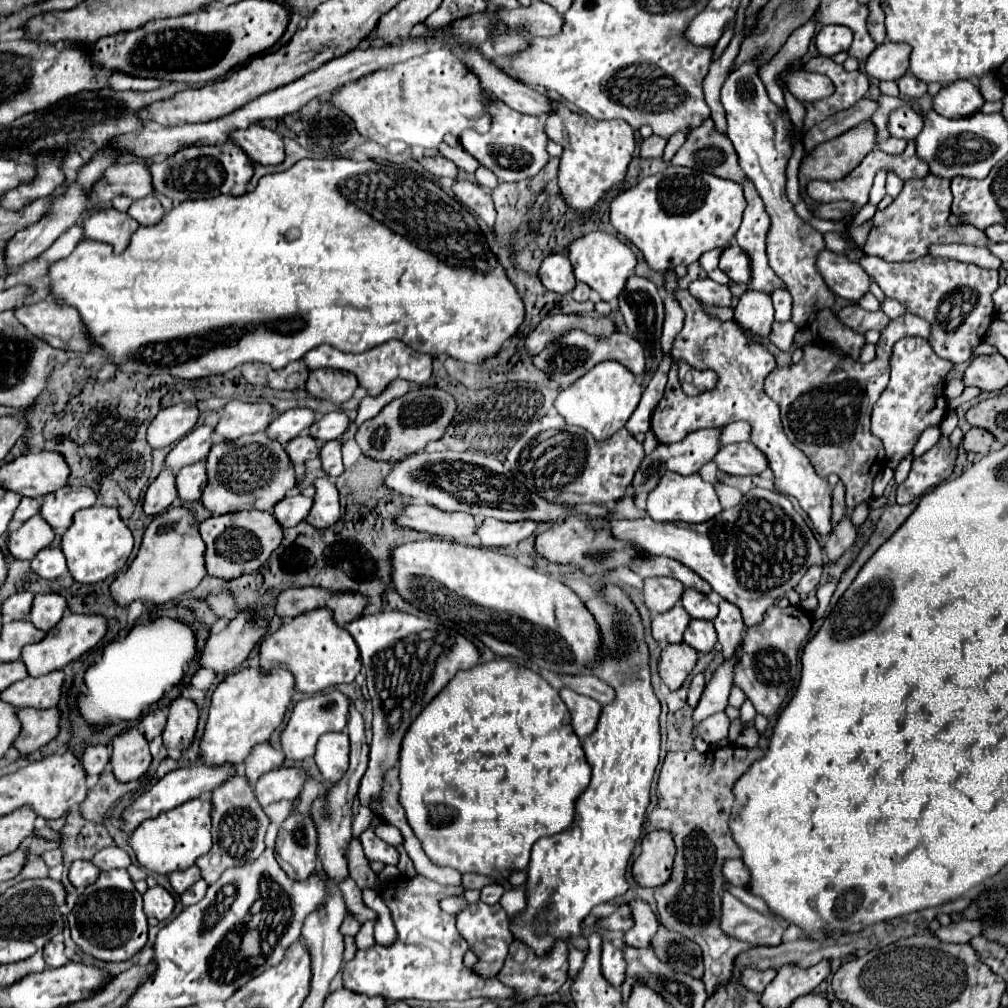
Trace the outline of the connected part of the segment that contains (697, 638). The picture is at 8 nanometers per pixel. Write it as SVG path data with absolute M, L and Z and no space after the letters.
M692 620L686 628L684 642L692 646L696 652L708 654L716 646L716 630L710 620Z

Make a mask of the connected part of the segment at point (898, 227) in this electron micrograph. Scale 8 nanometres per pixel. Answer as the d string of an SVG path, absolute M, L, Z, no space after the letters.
M930 174L924 180L904 182L904 188L898 194L898 198L894 198L888 208L876 212L876 216L872 218L874 228L870 230L864 252L872 256L880 256L888 262L904 262L904 260L916 260L920 256L926 256L930 244L964 242L964 244L986 246L988 238L982 230L948 224L950 204L952 204L950 182L944 182L944 178L932 178Z

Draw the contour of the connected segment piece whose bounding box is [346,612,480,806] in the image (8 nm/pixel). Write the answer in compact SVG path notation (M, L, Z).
M378 612L360 616L358 620L348 622L346 630L360 648L374 708L370 764L358 790L360 804L368 806L368 802L380 794L380 778L384 776L384 770L398 764L400 742L408 726L422 712L422 708L454 678L458 670L470 670L480 662L480 652L456 630L430 620L420 620L406 612Z

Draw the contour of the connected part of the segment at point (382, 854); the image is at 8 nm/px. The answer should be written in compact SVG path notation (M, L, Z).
M374 814L374 820L372 820L372 826L360 836L360 842L364 846L364 854L368 860L378 860L378 862L384 862L384 864L398 864L398 852L394 846L388 846L384 840L380 840L376 834L374 834L374 826L380 824L380 818L376 818Z

